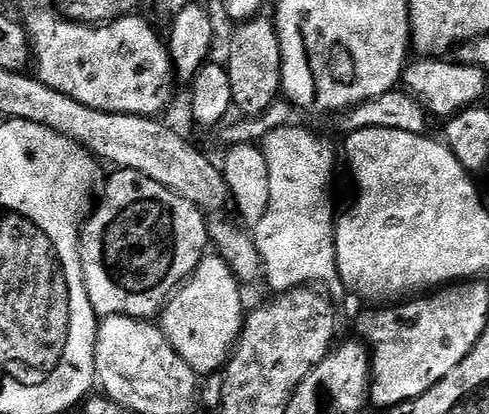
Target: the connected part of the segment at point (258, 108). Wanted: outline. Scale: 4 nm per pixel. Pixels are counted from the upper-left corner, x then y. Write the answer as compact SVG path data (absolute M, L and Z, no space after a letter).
M271 19L246 20L228 44L226 67L230 74L230 94L235 111L241 117L261 116L282 92L282 50Z

